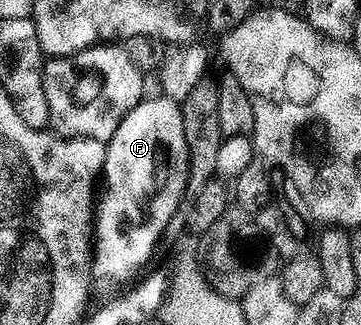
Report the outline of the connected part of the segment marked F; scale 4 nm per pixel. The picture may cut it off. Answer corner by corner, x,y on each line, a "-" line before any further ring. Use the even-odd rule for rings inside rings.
158,94
155,100
143,98
136,107
133,108
122,119
120,126
116,126
116,134
106,144
106,166
104,169
104,184
106,180
106,189
101,189
100,195
96,200
96,215
94,218
94,238
92,241
92,272
95,277
107,276
110,280
118,280
121,276
128,276
136,271
138,266
147,258
148,254
155,251
159,238
164,234
165,228
175,219
178,207
183,207
184,197
187,195
187,180
189,178
189,158
188,146
184,140
184,125
181,122
182,110
177,100
171,100
165,94

